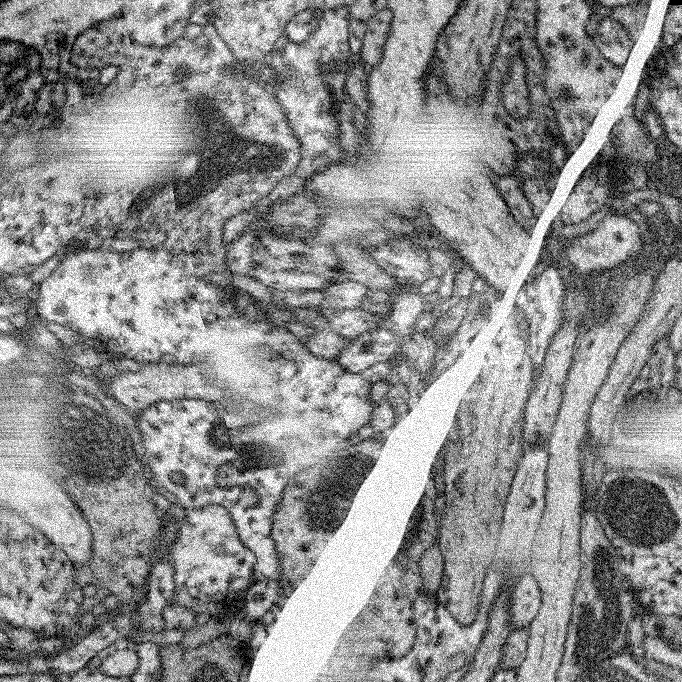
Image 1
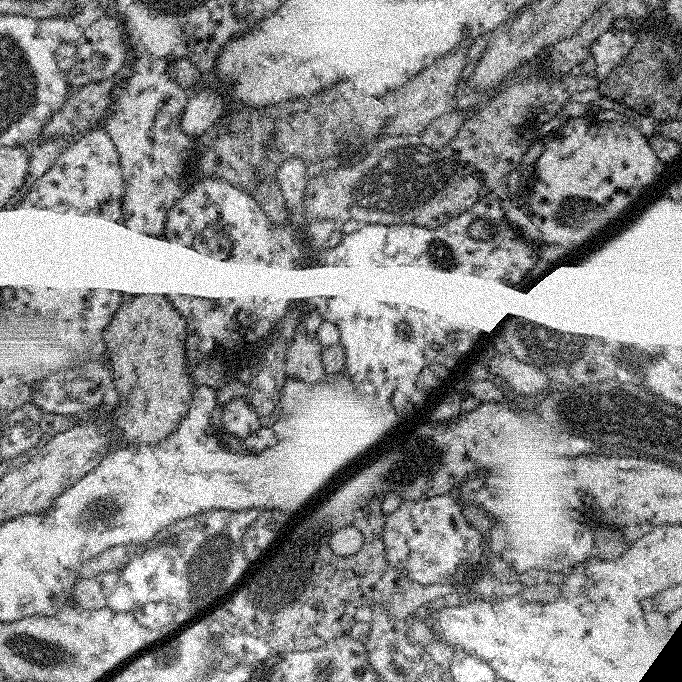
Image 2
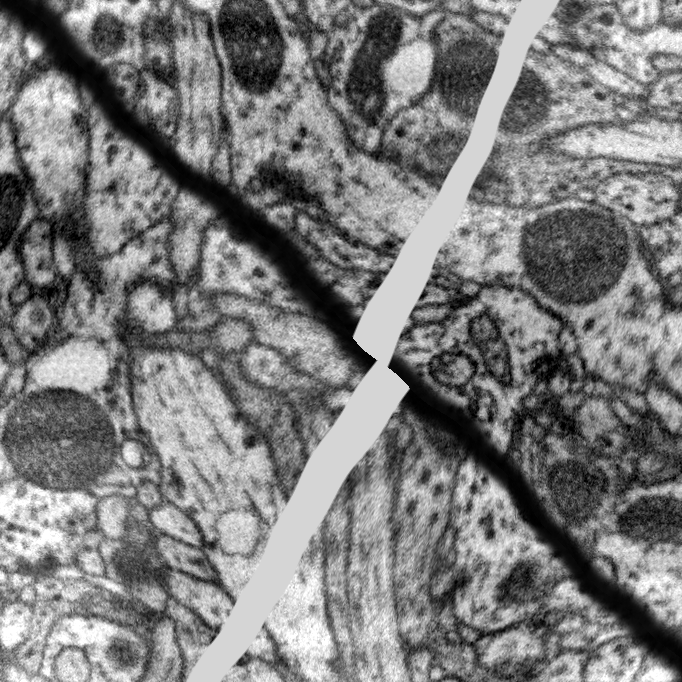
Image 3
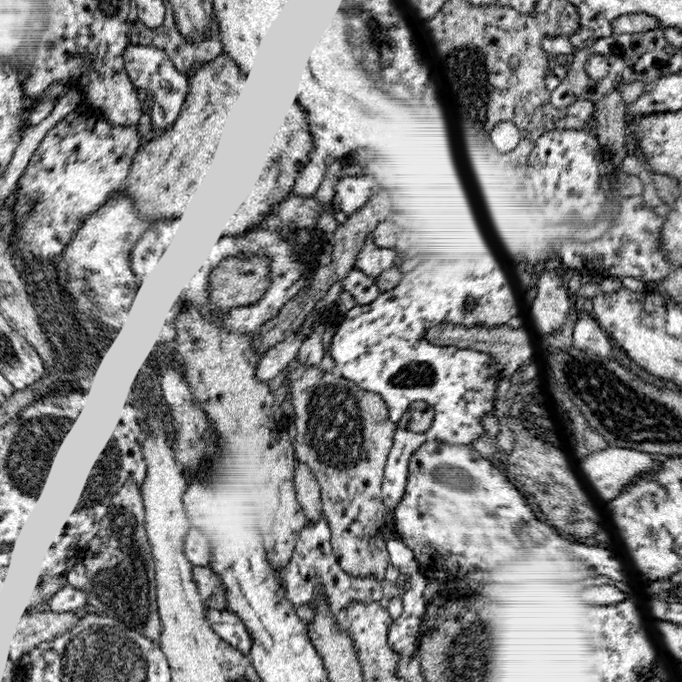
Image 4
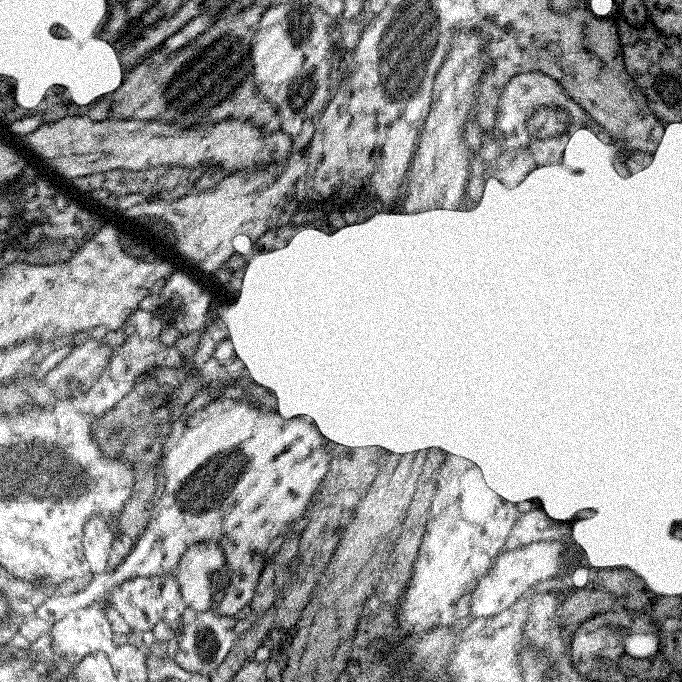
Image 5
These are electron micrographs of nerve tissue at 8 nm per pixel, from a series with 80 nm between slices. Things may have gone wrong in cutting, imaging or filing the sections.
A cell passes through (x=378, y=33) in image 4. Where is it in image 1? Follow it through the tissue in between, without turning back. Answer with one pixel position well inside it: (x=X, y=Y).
(x=298, y=78)

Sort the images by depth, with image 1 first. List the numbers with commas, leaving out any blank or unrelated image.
1, 4, 2, 3, 5

